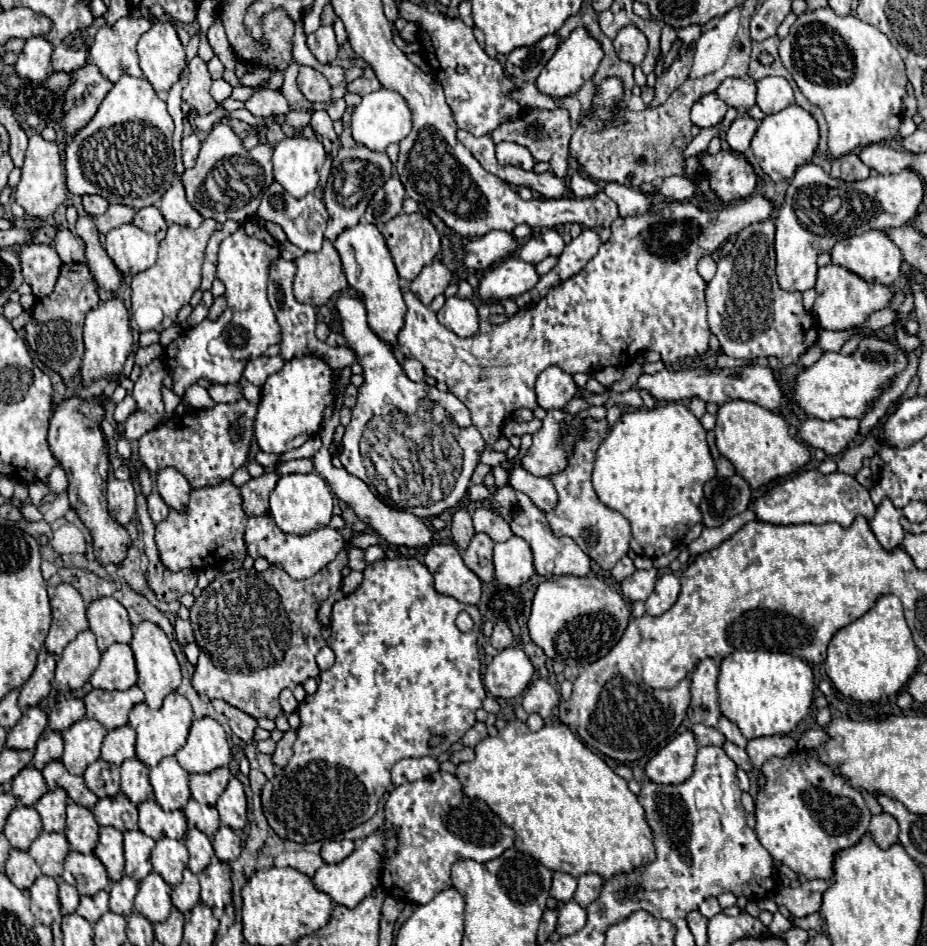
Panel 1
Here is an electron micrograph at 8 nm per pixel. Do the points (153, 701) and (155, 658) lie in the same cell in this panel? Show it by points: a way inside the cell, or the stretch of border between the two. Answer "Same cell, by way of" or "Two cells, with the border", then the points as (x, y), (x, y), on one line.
Same cell, by way of (159, 665)

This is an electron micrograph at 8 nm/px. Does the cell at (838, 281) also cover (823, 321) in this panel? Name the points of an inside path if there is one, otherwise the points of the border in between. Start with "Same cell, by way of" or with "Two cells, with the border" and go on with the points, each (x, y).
Same cell, by way of (836, 301)

